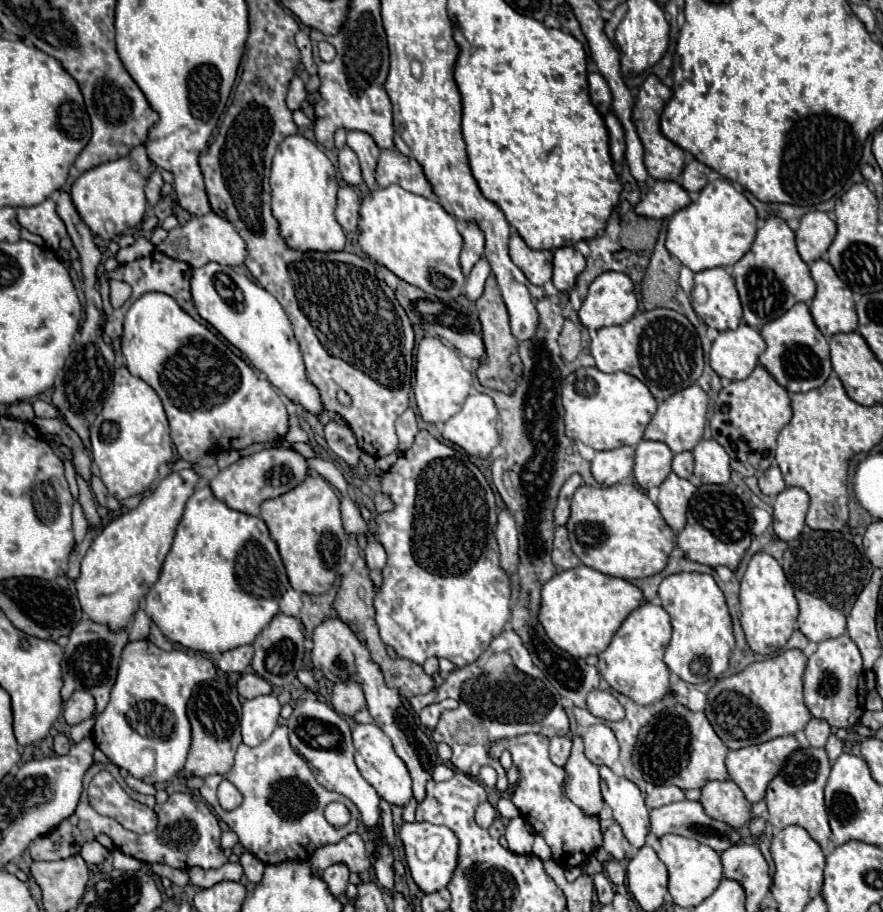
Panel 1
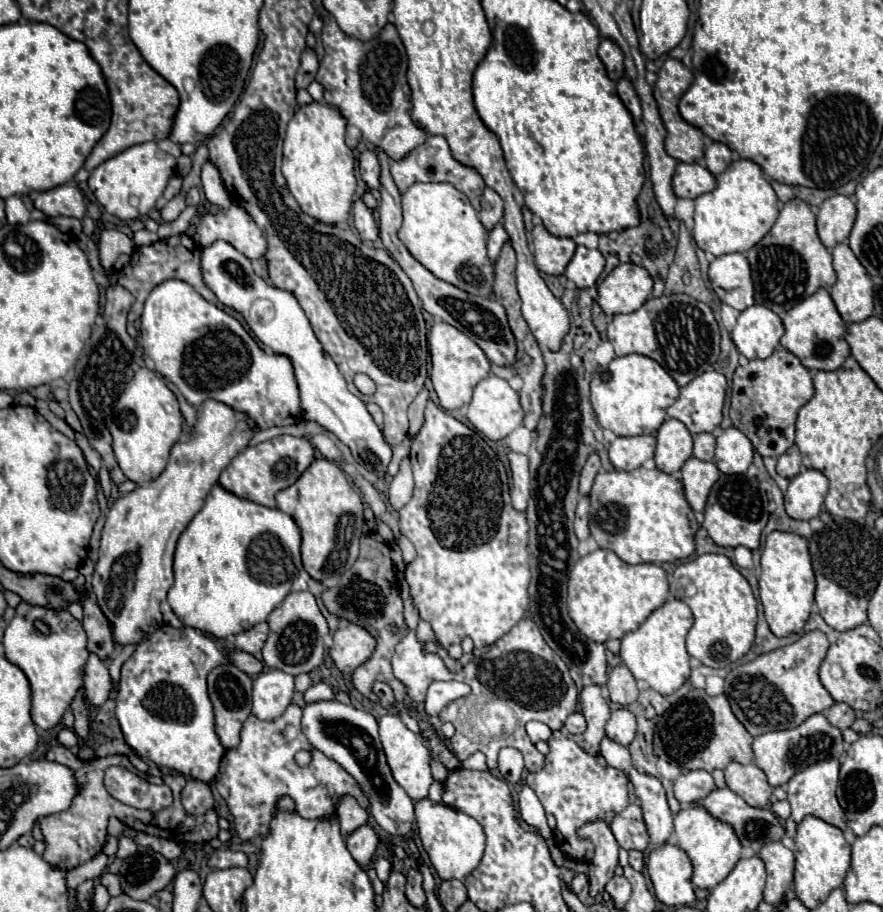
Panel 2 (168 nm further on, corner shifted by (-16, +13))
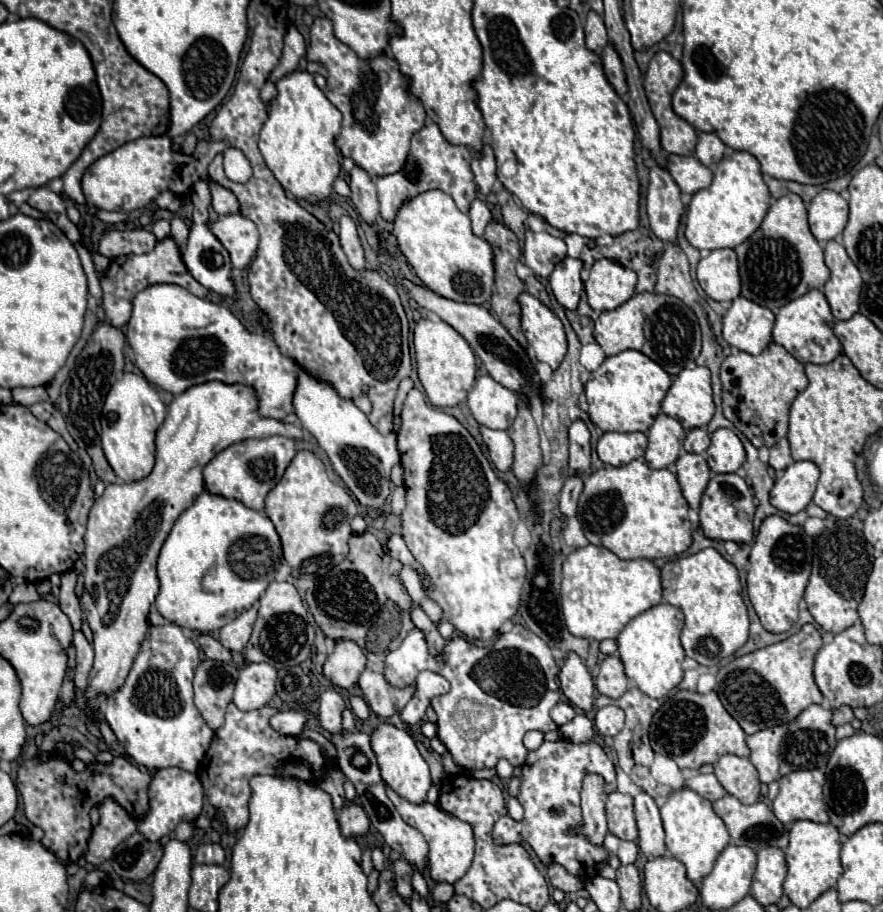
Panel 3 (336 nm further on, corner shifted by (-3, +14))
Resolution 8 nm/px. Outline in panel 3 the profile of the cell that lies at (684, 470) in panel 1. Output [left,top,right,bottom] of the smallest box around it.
[683,428,709,454]

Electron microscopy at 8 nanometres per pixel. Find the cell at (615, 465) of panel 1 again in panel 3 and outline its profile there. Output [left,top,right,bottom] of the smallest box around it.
[597,432,647,466]

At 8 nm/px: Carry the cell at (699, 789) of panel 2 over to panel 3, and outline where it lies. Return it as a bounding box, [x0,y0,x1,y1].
[683,774,727,802]

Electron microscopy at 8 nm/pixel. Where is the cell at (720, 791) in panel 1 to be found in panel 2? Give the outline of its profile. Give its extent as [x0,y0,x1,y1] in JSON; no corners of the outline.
[726,761,772,807]

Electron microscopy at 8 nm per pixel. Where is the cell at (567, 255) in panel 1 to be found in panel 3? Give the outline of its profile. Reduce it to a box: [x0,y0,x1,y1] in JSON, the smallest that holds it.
[549,256,583,310]

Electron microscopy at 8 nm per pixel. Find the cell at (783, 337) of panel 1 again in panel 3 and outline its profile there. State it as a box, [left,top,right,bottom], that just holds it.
[773,290,841,364]

